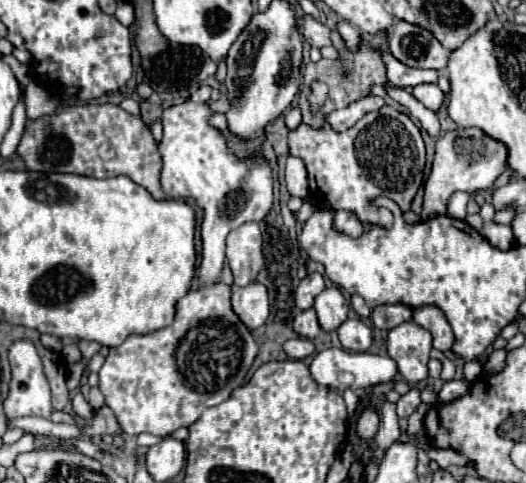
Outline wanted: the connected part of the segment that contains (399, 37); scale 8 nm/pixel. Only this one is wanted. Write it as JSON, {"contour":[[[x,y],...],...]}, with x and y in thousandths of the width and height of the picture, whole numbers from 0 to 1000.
{"contour":[[[753,43],[741,60],[741,110],[776,139],[795,143],[844,143],[852,106],[802,56],[772,43]]]}

